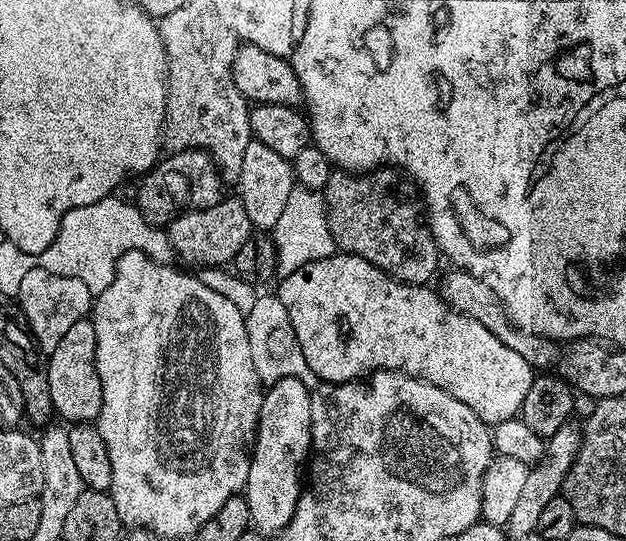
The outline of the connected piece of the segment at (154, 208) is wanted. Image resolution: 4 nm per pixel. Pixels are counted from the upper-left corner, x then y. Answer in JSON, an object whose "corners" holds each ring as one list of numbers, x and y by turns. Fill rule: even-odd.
{"corners":[[177,151,159,162,138,180,140,213,156,225,166,225,183,214,185,209,212,207,225,197,224,180,219,169,205,151],[168,158,168,159,167,159]]}

